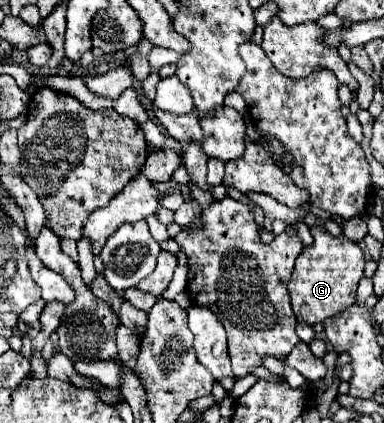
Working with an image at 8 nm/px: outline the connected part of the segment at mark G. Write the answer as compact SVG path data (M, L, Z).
M320 225L312 227L314 245L302 249L296 259L292 279L288 281L288 291L292 299L292 309L298 321L314 325L326 321L330 315L338 315L342 309L356 301L358 281L364 275L364 251L358 243L348 237L332 237Z

